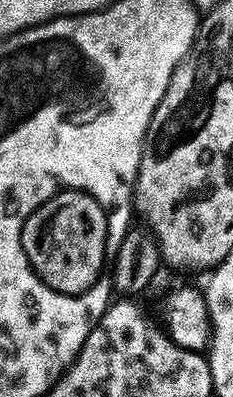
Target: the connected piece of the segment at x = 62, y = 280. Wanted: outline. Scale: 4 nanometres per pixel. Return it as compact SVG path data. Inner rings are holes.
M62 189L45 201L26 219L21 232L22 249L31 268L50 289L66 296L79 296L95 284L107 258L107 212L88 192Z

